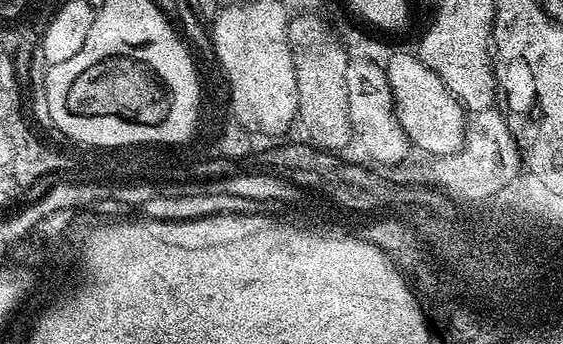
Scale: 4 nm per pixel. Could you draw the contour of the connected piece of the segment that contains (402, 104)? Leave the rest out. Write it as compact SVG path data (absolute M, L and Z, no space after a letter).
M399 50L385 61L389 88L395 105L395 115L405 132L408 143L428 156L457 153L464 148L467 119L463 105L441 84L441 76L425 64L414 53Z

